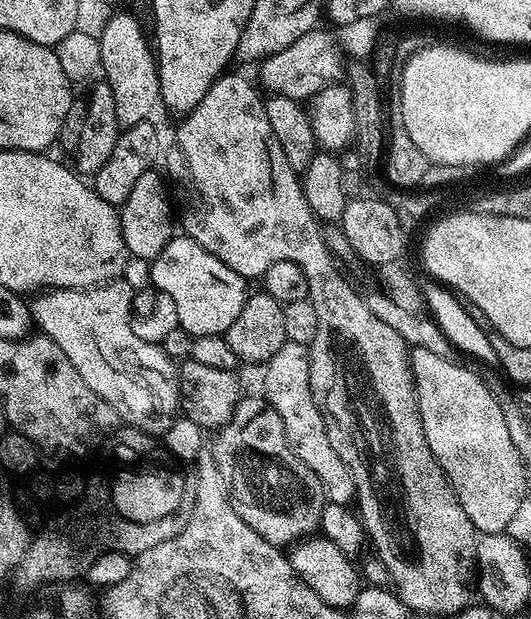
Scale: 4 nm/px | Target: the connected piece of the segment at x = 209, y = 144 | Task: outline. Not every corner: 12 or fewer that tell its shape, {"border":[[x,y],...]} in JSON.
{"border":[[222,75],[167,145],[183,231],[245,278],[298,262],[308,362],[375,559],[476,527],[408,343],[336,269],[261,93]]}

